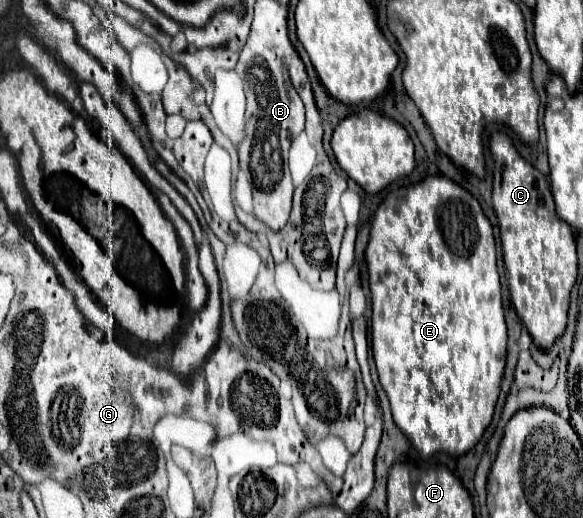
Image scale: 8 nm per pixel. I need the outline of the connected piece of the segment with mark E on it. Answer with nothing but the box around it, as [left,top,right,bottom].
[365,175,507,458]

